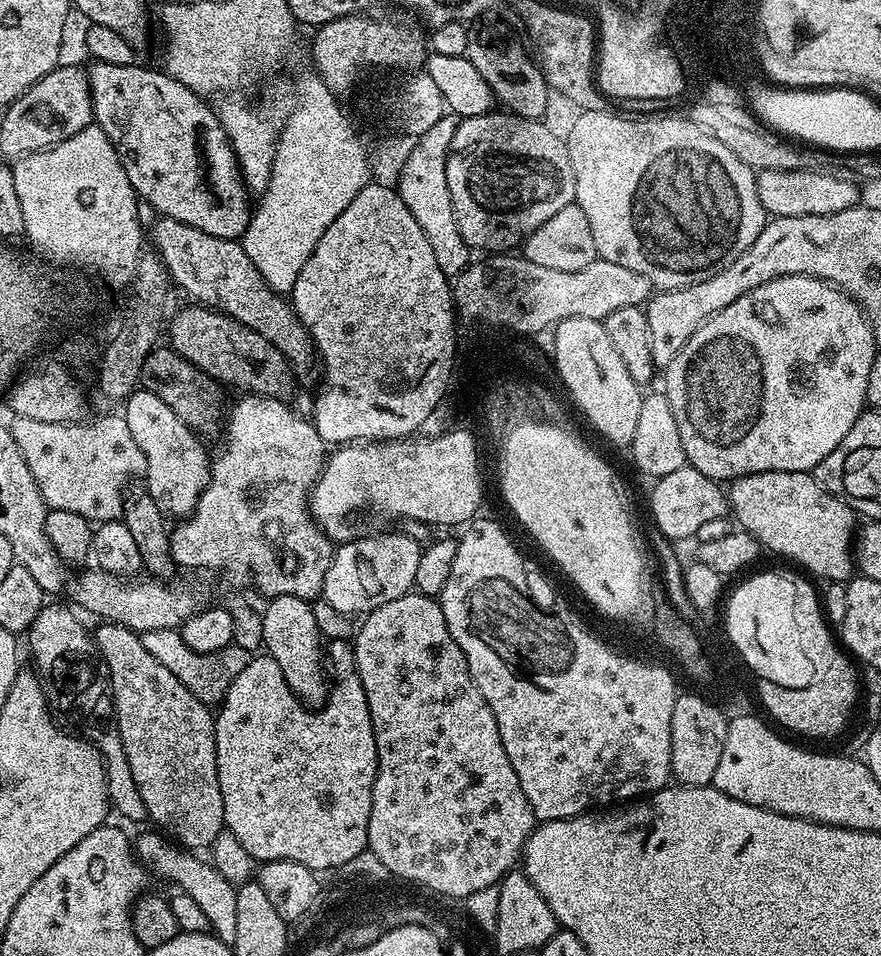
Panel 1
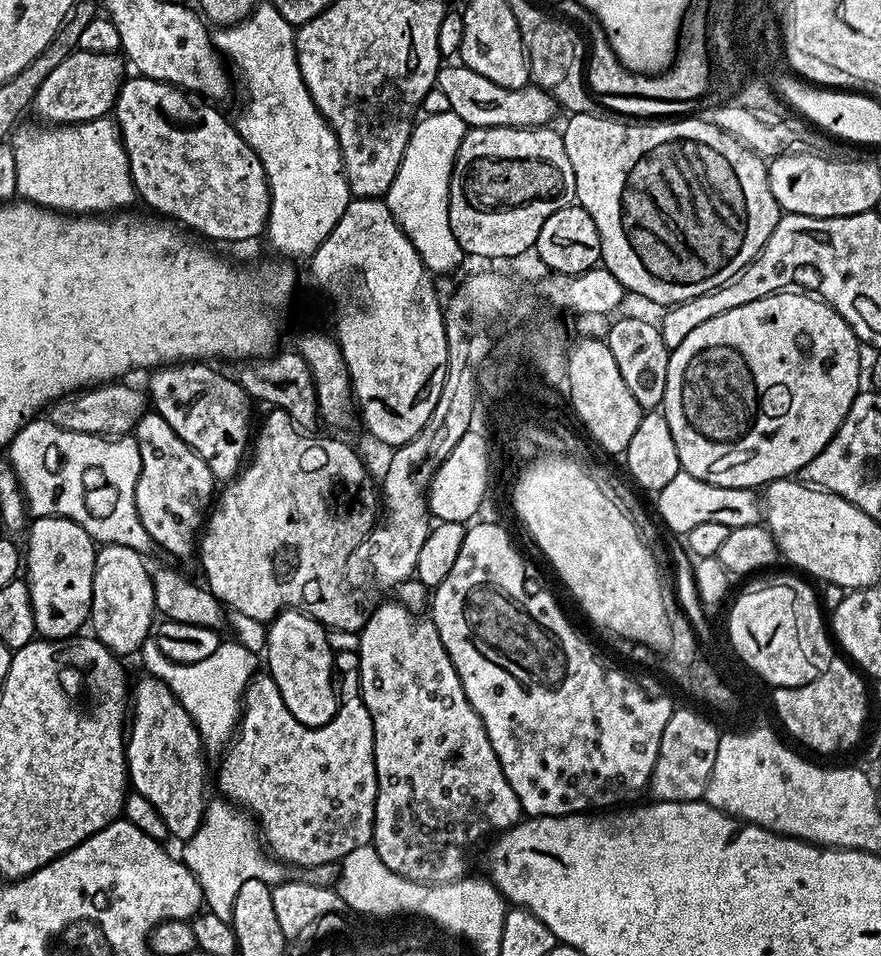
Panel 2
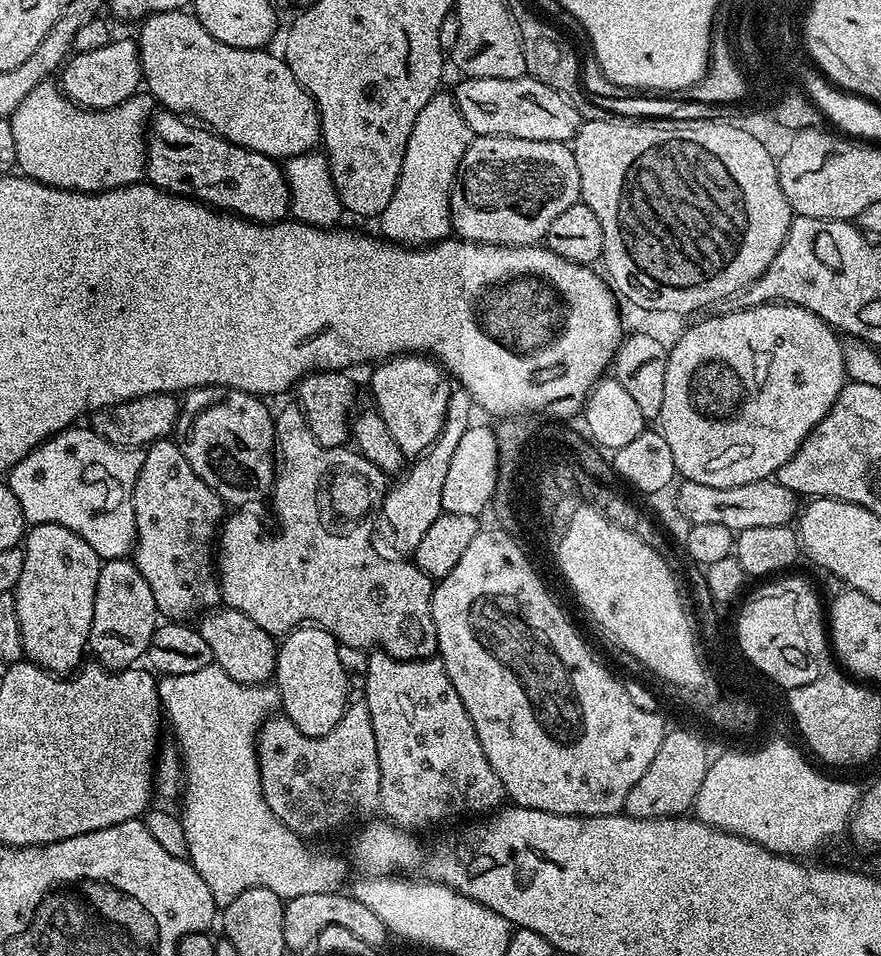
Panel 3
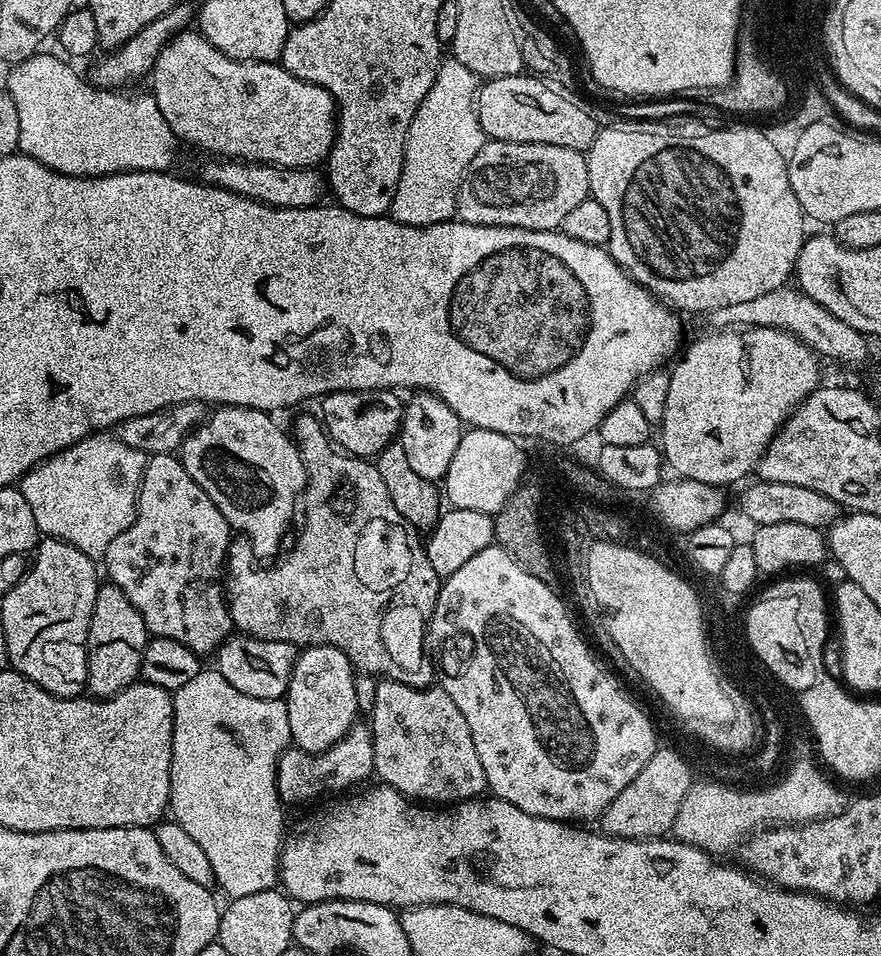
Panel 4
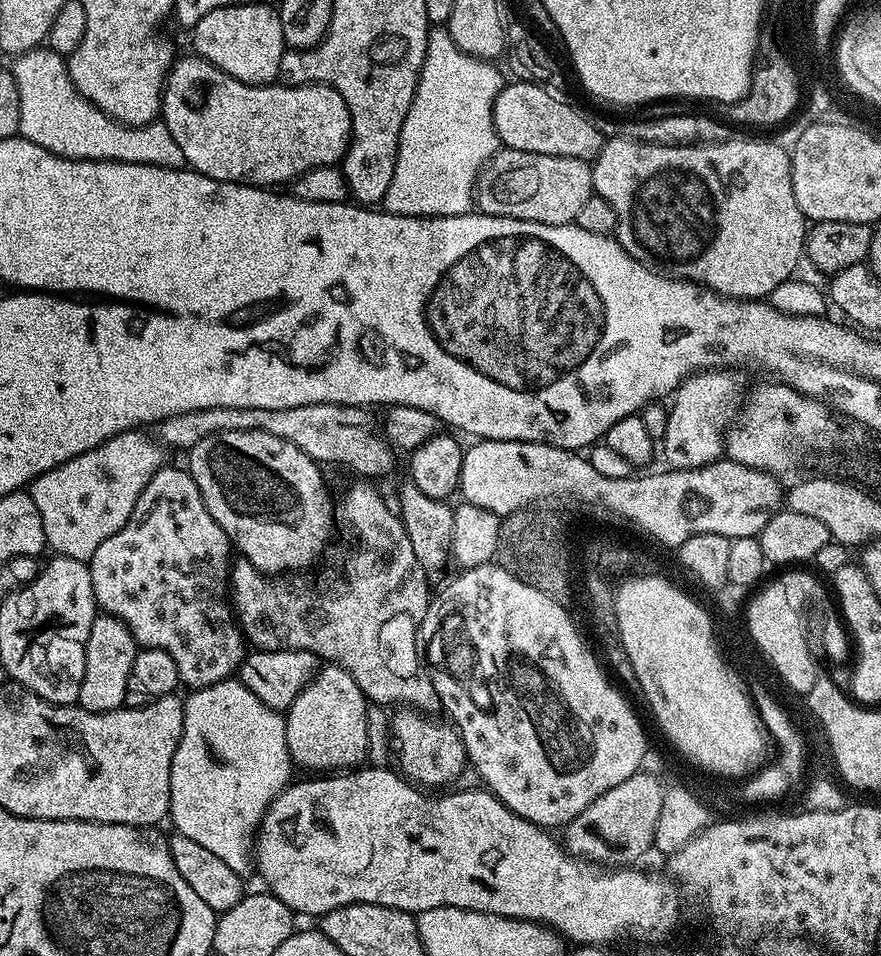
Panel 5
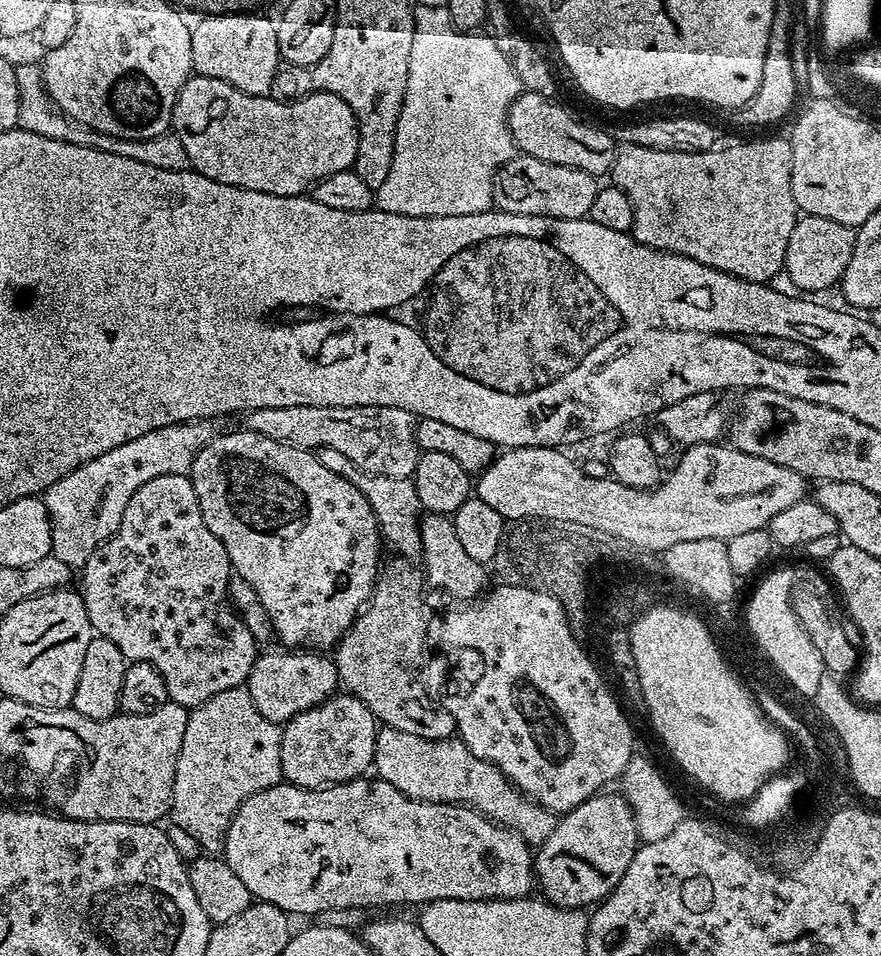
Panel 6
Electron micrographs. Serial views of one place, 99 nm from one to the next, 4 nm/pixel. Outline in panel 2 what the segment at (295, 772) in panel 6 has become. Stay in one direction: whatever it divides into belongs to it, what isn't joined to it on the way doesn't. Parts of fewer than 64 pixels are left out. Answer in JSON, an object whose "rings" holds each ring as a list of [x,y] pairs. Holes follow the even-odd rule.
{"rings":[[[285,608],[267,625],[268,628],[268,668],[267,675],[278,686],[282,694],[282,702],[286,702],[286,710],[311,728],[326,726],[330,718],[334,718],[338,707],[338,695],[336,696],[336,684],[332,681],[332,659],[334,653],[328,641],[328,632],[324,625],[320,624],[313,616],[307,616],[297,608]]]}

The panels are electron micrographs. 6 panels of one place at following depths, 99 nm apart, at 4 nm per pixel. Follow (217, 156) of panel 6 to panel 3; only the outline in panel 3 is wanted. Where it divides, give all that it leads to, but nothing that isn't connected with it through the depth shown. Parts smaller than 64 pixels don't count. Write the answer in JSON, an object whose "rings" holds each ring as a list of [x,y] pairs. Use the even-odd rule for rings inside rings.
{"rings":[[[188,10],[153,12],[140,26],[143,83],[161,109],[195,118],[223,140],[280,162],[311,153],[321,143],[320,112],[279,55],[226,46]]]}

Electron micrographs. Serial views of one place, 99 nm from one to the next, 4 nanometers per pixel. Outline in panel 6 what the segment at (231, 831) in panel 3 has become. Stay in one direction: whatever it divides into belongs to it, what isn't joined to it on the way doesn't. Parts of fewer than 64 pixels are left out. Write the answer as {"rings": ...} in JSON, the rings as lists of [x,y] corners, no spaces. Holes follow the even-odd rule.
{"rings":[[[244,686],[222,690],[222,694],[214,694],[214,698],[189,711],[186,738],[182,738],[182,750],[178,754],[178,766],[174,774],[170,816],[176,819],[182,831],[189,832],[204,847],[201,849],[219,849],[224,842],[224,831],[228,829],[240,803],[250,794],[281,783],[280,734],[281,729],[277,725],[258,714]]]}

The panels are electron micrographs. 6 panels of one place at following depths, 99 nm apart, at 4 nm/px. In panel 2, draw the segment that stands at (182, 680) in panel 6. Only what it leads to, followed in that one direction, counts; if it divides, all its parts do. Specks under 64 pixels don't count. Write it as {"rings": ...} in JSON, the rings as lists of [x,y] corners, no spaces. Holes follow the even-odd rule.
{"rings":[[[154,410],[144,413],[136,427],[134,439],[138,454],[142,454],[142,470],[136,487],[136,509],[146,534],[150,534],[157,549],[165,548],[172,556],[188,556],[191,552],[193,555],[197,551],[198,537],[214,500],[214,477],[210,466],[206,466],[206,462],[202,462],[202,458],[198,458],[198,454],[194,454],[194,450],[190,450],[190,446],[186,446],[186,442],[182,442],[178,434],[174,434],[170,422],[166,422],[166,418],[162,418]]]}

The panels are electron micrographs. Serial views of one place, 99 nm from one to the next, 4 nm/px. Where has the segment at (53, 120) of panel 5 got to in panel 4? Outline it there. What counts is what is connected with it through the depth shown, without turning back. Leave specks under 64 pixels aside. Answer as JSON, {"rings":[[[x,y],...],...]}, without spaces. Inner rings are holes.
{"rings":[[[37,51],[36,55],[7,69],[6,88],[18,106],[18,148],[23,155],[67,176],[109,176],[115,172],[162,172],[173,169],[178,141],[150,92],[144,92],[142,96],[116,96],[120,94],[103,86],[88,85],[68,65],[71,63],[63,55],[51,56],[44,51]]]}

